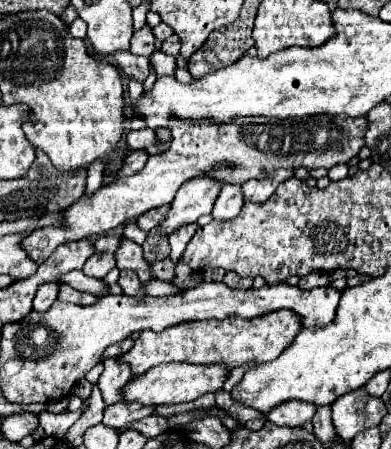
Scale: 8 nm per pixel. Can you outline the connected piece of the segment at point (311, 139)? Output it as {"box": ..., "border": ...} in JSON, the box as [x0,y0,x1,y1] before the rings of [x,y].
{"box":[24,116,366,264],"border":[[[170,116],[168,128],[172,132],[172,146],[160,156],[150,156],[146,166],[132,174],[118,178],[116,182],[102,186],[92,198],[84,196],[78,204],[72,204],[66,210],[66,220],[62,228],[38,228],[24,240],[28,256],[42,264],[60,244],[82,240],[88,236],[100,236],[108,230],[136,218],[152,208],[170,204],[178,188],[214,166],[226,160],[232,162],[234,170],[222,170],[214,176],[226,184],[244,184],[250,178],[262,178],[262,172],[276,172],[280,168],[332,168],[334,164],[346,164],[350,158],[358,156],[364,146],[366,118],[352,116],[302,116],[302,118],[266,118],[266,116],[246,116],[230,122],[212,122],[212,120],[182,120]]]}

